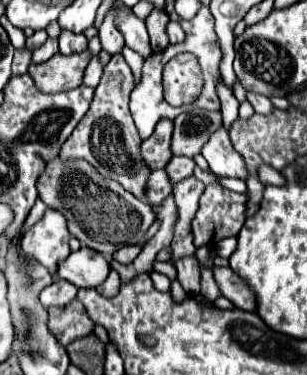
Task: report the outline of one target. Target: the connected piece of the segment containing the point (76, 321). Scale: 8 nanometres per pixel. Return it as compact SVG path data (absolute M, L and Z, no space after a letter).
M72 301L72 305L68 305L68 309L48 309L48 329L50 333L60 341L60 345L70 345L76 339L88 337L94 331L94 323L92 319L86 315L84 305L80 305L80 301Z

